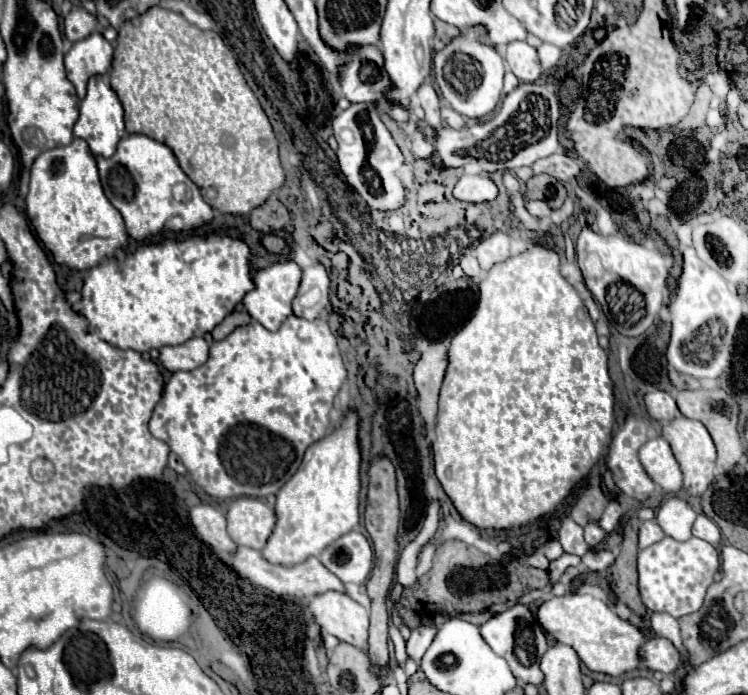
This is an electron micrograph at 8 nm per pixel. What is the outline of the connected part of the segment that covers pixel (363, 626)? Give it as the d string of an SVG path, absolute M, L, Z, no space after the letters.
M324 592L320 596L314 596L310 600L310 612L316 616L316 622L320 628L332 636L336 636L340 642L348 642L350 646L356 646L360 650L368 650L368 626L370 626L370 612L350 596L342 592Z

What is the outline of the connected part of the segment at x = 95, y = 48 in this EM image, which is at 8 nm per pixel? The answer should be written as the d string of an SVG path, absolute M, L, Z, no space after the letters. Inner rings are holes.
M96 30L88 38L74 42L70 52L64 58L68 80L76 88L78 100L86 94L86 82L94 74L106 74L112 62L112 44L104 40L104 36Z

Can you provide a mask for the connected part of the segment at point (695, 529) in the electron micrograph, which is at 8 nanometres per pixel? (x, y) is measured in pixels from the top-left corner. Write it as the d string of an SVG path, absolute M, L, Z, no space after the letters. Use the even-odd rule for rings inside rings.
M700 514L700 516L696 518L696 522L694 522L694 526L692 526L692 534L694 534L696 538L702 538L702 540L714 544L714 546L718 546L720 540L722 540L720 528L718 528L706 514Z

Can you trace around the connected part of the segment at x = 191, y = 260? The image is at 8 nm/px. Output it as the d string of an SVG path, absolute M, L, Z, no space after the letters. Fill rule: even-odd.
M226 230L212 232L208 236L192 234L182 240L166 238L156 244L140 244L134 254L122 258L102 260L90 270L82 288L82 310L90 322L90 330L104 328L104 340L122 350L150 352L170 344L182 344L194 336L212 332L244 298L248 290L254 290L252 274L252 250L242 238L232 238Z

